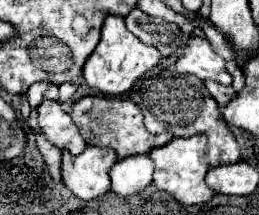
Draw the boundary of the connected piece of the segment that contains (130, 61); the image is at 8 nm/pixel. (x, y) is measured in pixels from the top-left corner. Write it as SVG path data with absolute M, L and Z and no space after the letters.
M108 17L102 25L100 43L96 45L96 49L82 67L82 77L90 87L106 95L122 95L134 85L136 79L140 79L146 71L154 69L160 63L160 59L162 59L160 51L156 51L152 45L146 45L136 35L132 35L126 29L122 17Z

